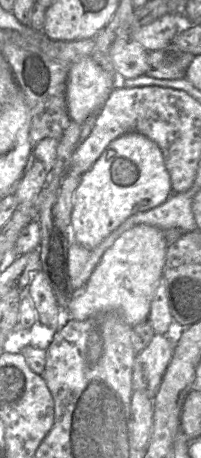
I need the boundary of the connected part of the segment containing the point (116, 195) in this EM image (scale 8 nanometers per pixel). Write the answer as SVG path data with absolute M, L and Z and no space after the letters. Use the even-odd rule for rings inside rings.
M139 133L122 135L82 175L71 217L74 240L93 250L129 217L163 204L172 193L170 175L159 146Z

